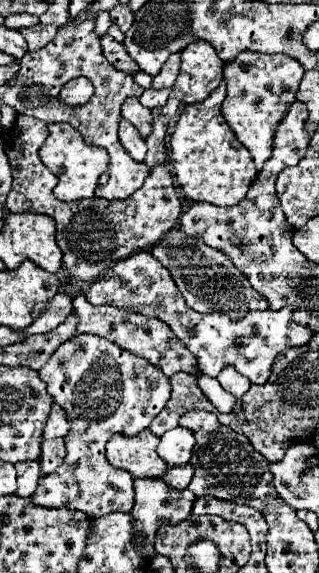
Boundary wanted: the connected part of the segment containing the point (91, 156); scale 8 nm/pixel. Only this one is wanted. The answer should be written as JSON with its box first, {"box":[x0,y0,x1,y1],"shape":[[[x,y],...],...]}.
{"box":[39,123,109,201],"shape":[[[63,123],[49,125],[49,135],[47,135],[39,155],[41,155],[41,161],[59,179],[57,187],[53,189],[53,193],[61,201],[79,201],[79,199],[93,197],[93,193],[97,189],[97,179],[109,169],[107,151],[91,147],[91,145],[85,145],[83,137],[73,127],[71,125],[63,125]]]}

